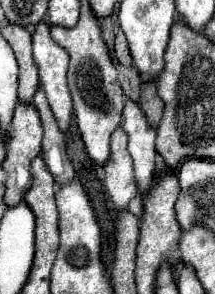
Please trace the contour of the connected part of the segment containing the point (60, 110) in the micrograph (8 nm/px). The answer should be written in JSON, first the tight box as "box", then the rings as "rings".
{"box":[32,22,72,132],"rings":[[[38,22],[32,34],[32,50],[34,60],[40,68],[40,84],[46,90],[46,98],[54,112],[54,118],[62,132],[68,130],[72,116],[72,98],[66,84],[66,68],[68,56],[66,50],[50,38],[50,24]]]}

